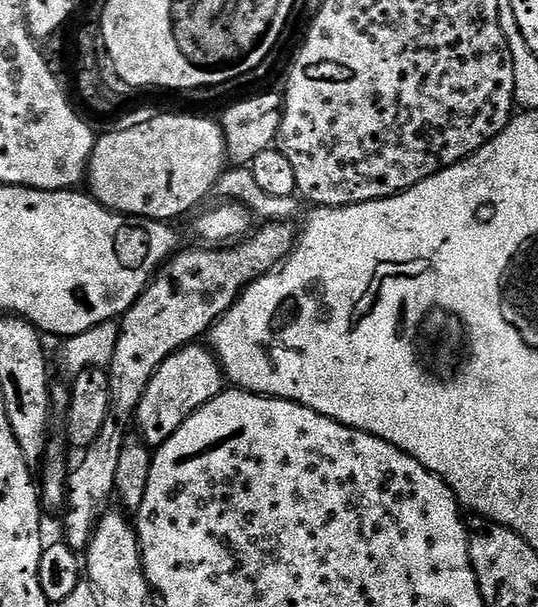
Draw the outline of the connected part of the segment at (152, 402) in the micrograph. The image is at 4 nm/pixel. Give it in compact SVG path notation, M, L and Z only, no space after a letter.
M194 342L188 348L181 348L171 353L155 370L143 398L135 413L135 428L145 444L160 446L187 422L189 416L195 415L204 404L211 402L223 391L223 373L221 364L208 347L200 348Z

